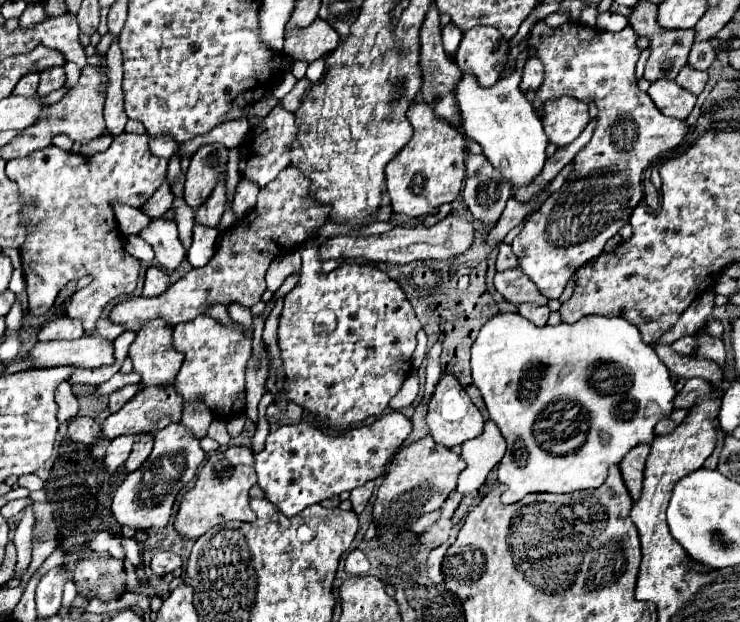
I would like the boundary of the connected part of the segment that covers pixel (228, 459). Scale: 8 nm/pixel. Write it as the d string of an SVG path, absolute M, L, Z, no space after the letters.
M234 446L228 450L214 452L202 466L198 480L180 502L180 510L174 520L174 528L184 538L200 538L212 526L230 520L254 522L256 514L250 510L250 488L258 482L254 472L254 452L248 446Z

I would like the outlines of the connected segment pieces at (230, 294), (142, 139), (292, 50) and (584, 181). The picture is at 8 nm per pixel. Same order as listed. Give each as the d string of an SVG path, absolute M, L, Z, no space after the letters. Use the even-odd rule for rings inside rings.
M288 166L278 174L276 180L260 190L256 208L221 234L215 254L204 268L190 270L160 296L132 296L116 304L110 312L110 320L136 332L142 324L156 318L166 320L170 326L190 322L196 316L206 314L216 304L228 306L236 302L252 308L256 302L260 302L266 290L264 276L274 258L304 244L312 232L320 230L328 222L328 218L330 206L324 206L312 198L312 184L304 172L300 168Z
M126 132L116 136L112 146L106 152L94 154L90 158L80 154L68 154L56 146L46 146L42 150L34 150L26 158L16 158L6 164L6 176L20 186L20 198L24 198L24 202L28 204L22 214L22 220L26 220L28 224L28 238L20 248L20 256L22 256L22 272L26 280L30 314L34 316L46 314L52 308L62 286L66 286L70 280L78 280L84 274L90 274L94 276L92 284L73 294L65 314L70 318L81 320L86 334L94 334L96 322L102 316L102 310L112 300L120 296L130 296L134 292L138 282L138 272L140 272L140 260L136 260L124 250L124 240L120 232L124 236L138 234L142 226L150 222L146 214L142 214L138 208L132 208L132 206L142 206L158 190L158 186L166 178L166 170L168 170L168 160L158 158L150 152L148 134L138 136L138 134L126 134Z
M316 18L300 34L286 38L284 54L288 54L292 60L314 62L324 54L332 52L338 44L340 44L338 32L326 20Z
M540 20L528 36L528 46L536 50L536 56L544 64L546 80L544 86L534 96L534 110L538 118L542 118L544 102L556 100L560 96L572 96L582 100L584 104L596 104L598 120L592 134L592 140L574 156L574 170L566 178L560 190L556 190L524 224L522 232L514 238L512 250L520 260L520 268L528 274L528 278L540 288L546 298L560 298L566 288L568 278L574 274L578 266L602 254L604 244L620 232L622 226L628 224L632 210L644 200L644 170L650 162L666 150L676 148L684 136L688 134L688 124L678 118L668 118L660 114L652 98L636 86L636 62L640 58L640 48L636 44L638 34L634 34L632 26L626 26L620 32L608 32L600 28L588 28L584 24L566 22L558 28L550 28L544 20Z

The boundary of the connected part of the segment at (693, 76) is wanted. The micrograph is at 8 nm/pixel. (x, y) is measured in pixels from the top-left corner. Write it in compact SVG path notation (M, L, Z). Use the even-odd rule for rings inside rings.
M688 64L676 76L676 84L680 84L686 90L690 90L692 94L700 94L704 90L706 82L708 82L708 74L706 72L700 72L700 70L694 70Z

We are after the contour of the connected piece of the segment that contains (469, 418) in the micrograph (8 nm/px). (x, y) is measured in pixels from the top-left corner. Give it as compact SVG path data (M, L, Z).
M454 374L442 376L440 382L436 384L436 390L434 390L430 406L428 406L426 422L430 426L432 438L438 444L448 446L448 448L452 448L456 444L462 444L466 440L472 440L472 438L480 436L482 430L484 430L484 418L482 418L480 410L474 406L474 402L466 394L466 390L460 386L460 382L454 378Z

